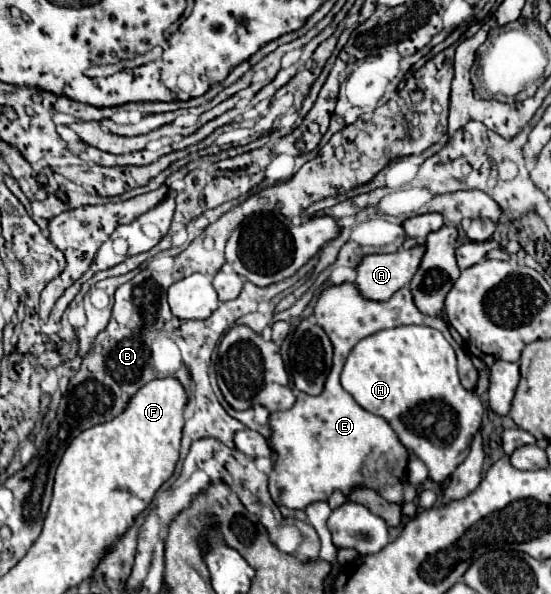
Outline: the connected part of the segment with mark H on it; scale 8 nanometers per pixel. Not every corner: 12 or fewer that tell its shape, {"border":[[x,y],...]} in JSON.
{"border":[[429,326],[363,338],[341,386],[437,484],[485,412]]}

